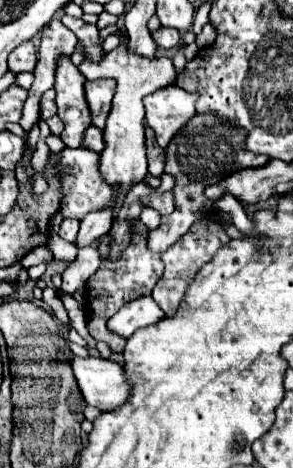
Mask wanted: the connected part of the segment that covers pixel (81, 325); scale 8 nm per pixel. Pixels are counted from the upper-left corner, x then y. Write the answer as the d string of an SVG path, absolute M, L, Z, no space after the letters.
M59 291L59 299L63 301L63 305L65 305L67 313L69 313L69 319L73 321L77 333L79 333L81 337L85 337L87 347L95 347L95 341L93 341L93 337L91 337L89 331L87 331L87 319L85 319L85 311L83 311L81 303L77 303L77 301L73 299L73 295L63 295L63 291Z

